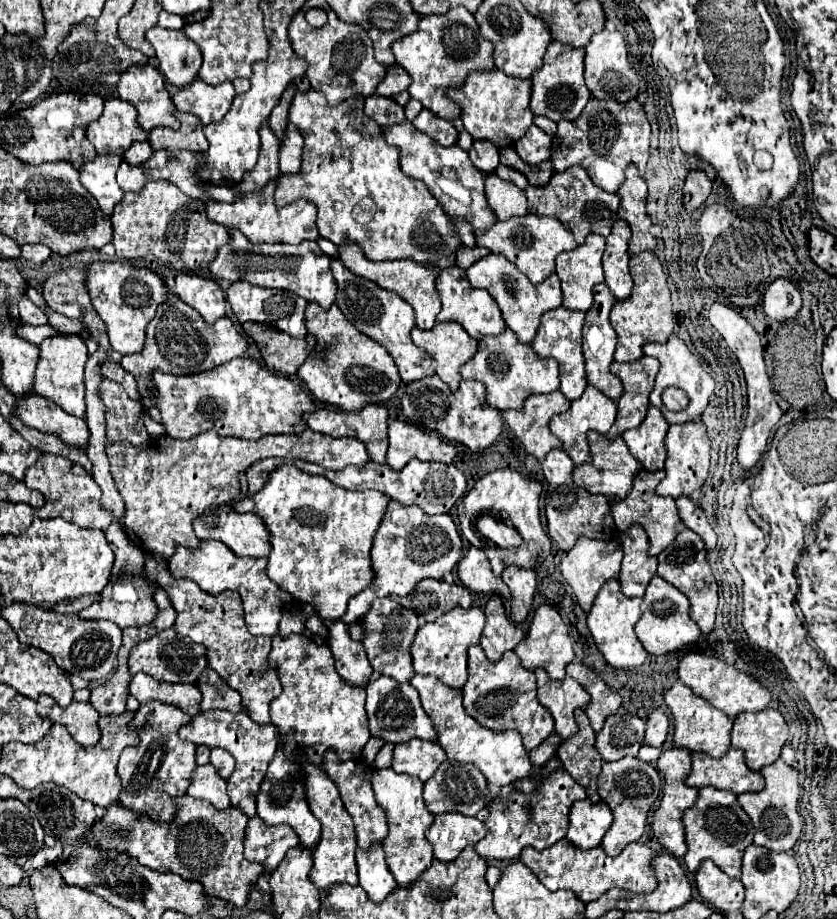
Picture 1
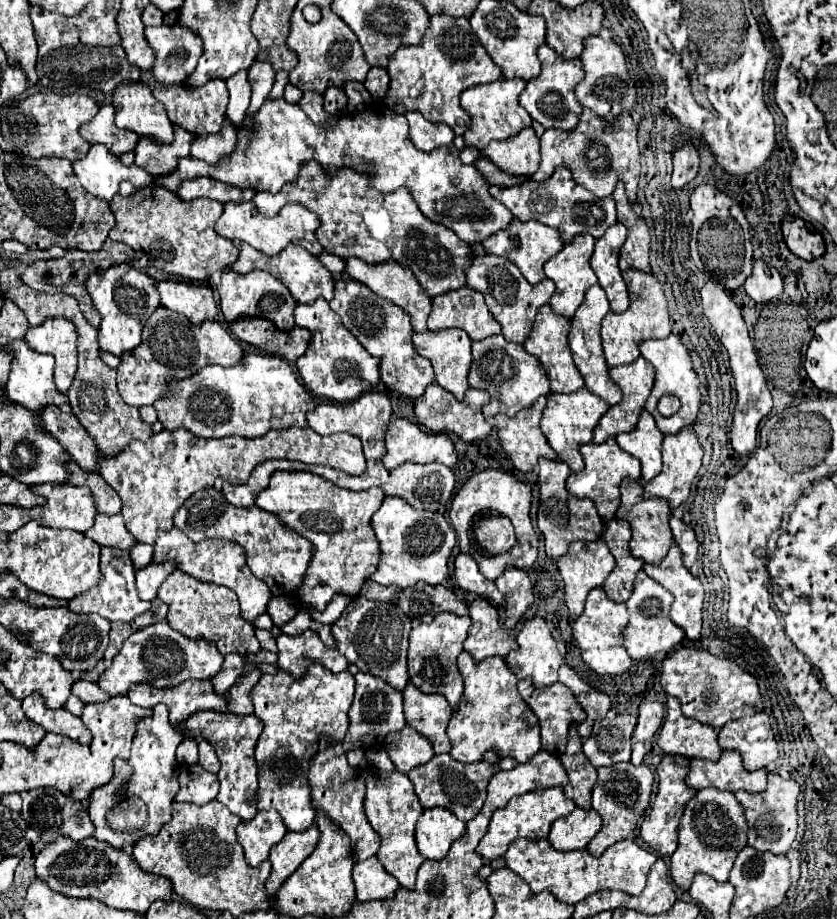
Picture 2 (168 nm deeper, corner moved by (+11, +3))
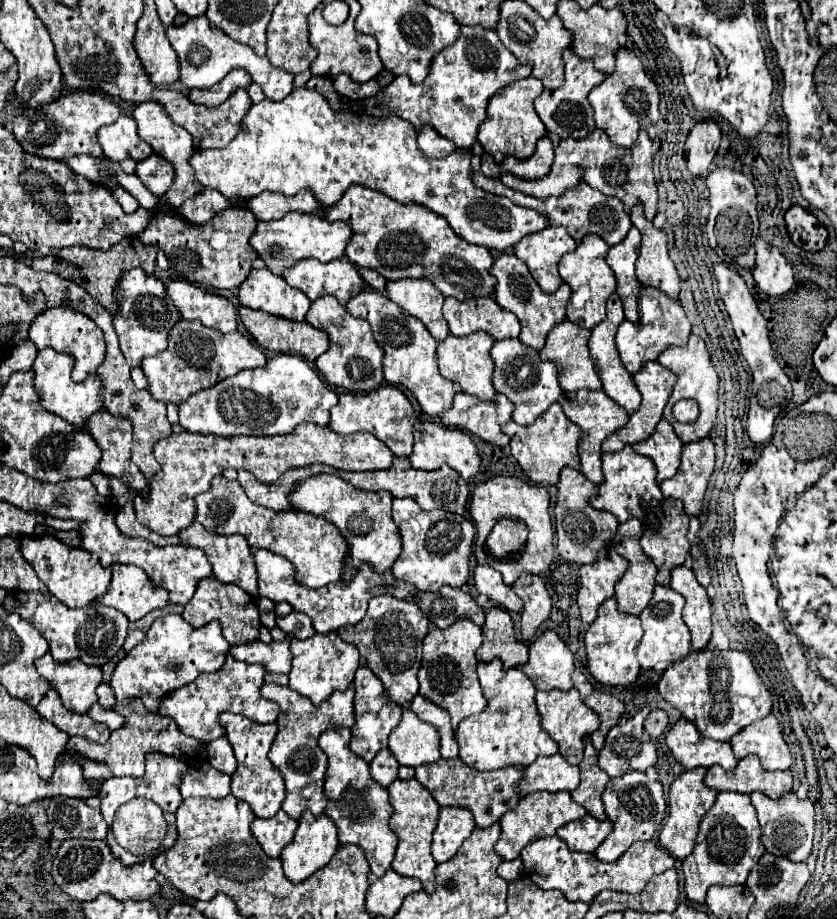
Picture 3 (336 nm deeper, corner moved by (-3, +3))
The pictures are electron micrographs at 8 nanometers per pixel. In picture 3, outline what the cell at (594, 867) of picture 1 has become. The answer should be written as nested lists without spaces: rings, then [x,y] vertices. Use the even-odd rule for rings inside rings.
[[[558,836],[550,838],[540,838],[532,844],[528,844],[522,850],[522,862],[524,862],[524,872],[526,876],[538,884],[542,890],[560,890],[568,900],[576,902],[592,902],[592,898],[602,892],[602,890],[618,890],[618,892],[628,892],[628,894],[638,894],[644,890],[648,880],[654,874],[666,872],[668,868],[674,866],[674,856],[666,852],[662,846],[656,842],[636,842],[622,858],[618,858],[614,864],[612,862],[600,862],[594,854],[586,852],[572,852]]]

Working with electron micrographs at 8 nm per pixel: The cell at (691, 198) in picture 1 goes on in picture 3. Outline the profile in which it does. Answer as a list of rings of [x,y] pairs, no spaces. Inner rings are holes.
[[[714,120],[698,122],[686,140],[686,162],[692,176],[704,174],[720,146],[720,126]]]

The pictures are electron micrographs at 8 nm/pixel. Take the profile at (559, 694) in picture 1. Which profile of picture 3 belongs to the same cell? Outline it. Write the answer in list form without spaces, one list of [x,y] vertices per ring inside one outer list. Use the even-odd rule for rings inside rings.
[[[572,688],[570,692],[562,692],[562,690],[550,690],[550,692],[538,692],[536,694],[536,706],[540,712],[540,722],[542,728],[558,742],[560,746],[560,754],[566,758],[568,764],[578,766],[582,762],[582,738],[592,734],[598,728],[598,714],[590,708],[584,706],[584,702],[580,700],[580,694]]]

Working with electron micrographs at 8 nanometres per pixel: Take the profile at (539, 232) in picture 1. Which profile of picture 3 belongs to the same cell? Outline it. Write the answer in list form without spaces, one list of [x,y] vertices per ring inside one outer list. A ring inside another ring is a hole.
[[[548,226],[538,234],[522,238],[516,244],[514,252],[526,262],[538,286],[546,294],[550,294],[562,284],[562,278],[558,274],[560,258],[574,248],[576,242],[568,234],[568,230],[564,230],[564,226]]]

